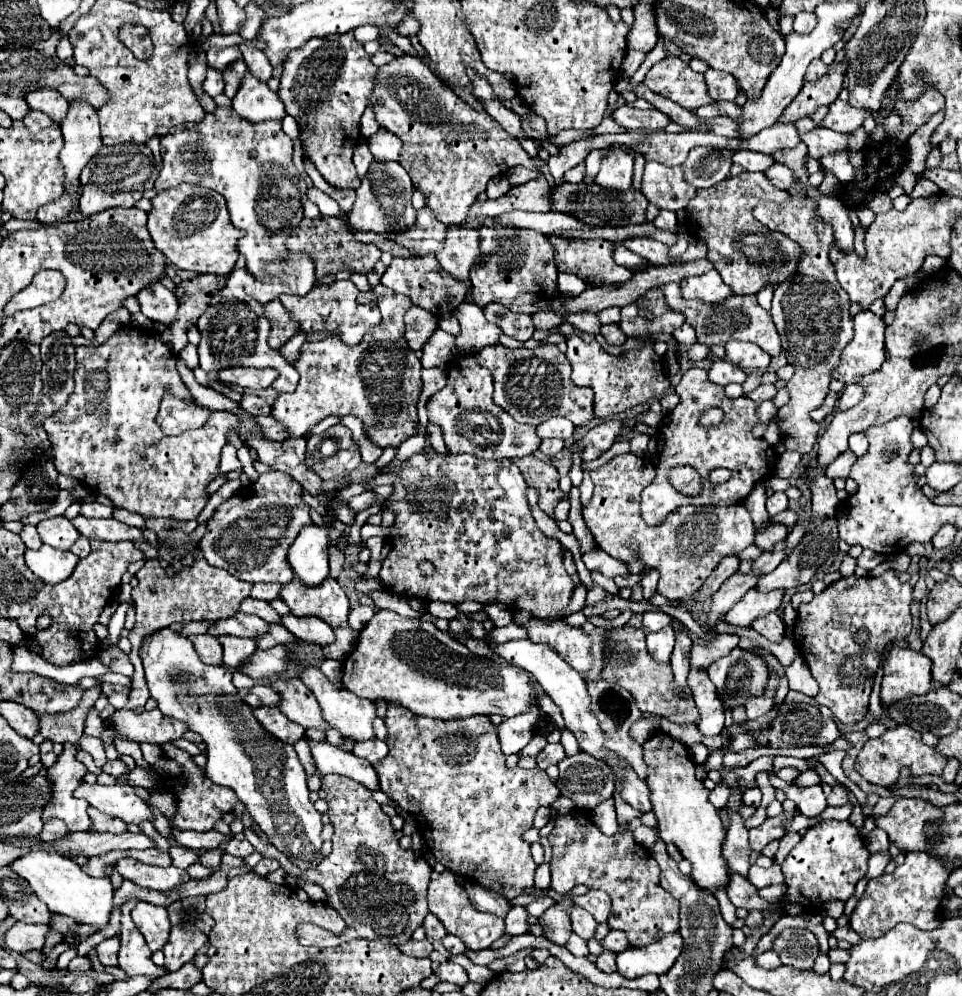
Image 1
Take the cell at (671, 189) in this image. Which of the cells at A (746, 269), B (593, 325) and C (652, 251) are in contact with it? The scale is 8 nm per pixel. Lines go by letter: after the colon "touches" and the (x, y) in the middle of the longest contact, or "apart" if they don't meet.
A: touches (691, 200)
B: apart
C: apart

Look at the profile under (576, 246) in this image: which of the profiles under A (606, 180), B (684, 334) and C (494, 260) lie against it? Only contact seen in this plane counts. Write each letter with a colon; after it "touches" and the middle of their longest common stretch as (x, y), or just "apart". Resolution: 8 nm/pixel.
A: apart
B: apart
C: touches (554, 253)

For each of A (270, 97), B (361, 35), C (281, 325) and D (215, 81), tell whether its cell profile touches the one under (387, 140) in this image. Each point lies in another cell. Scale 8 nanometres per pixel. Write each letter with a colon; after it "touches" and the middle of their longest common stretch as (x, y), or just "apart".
A: apart
B: apart
C: apart
D: apart

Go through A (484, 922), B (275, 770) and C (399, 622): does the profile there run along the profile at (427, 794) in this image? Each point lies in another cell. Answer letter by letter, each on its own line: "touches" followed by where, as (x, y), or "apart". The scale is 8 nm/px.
A: touches (452, 871)
B: apart
C: touches (433, 717)

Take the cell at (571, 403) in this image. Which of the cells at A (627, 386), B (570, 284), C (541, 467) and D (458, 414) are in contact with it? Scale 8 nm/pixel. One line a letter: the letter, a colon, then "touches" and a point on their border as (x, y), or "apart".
A: touches (581, 386)
B: apart
C: apart
D: touches (493, 392)

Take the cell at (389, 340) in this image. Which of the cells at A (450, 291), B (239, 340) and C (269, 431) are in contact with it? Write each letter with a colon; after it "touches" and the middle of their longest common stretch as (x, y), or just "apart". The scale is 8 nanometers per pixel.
A: touches (405, 295)
B: touches (297, 382)
C: touches (281, 423)

